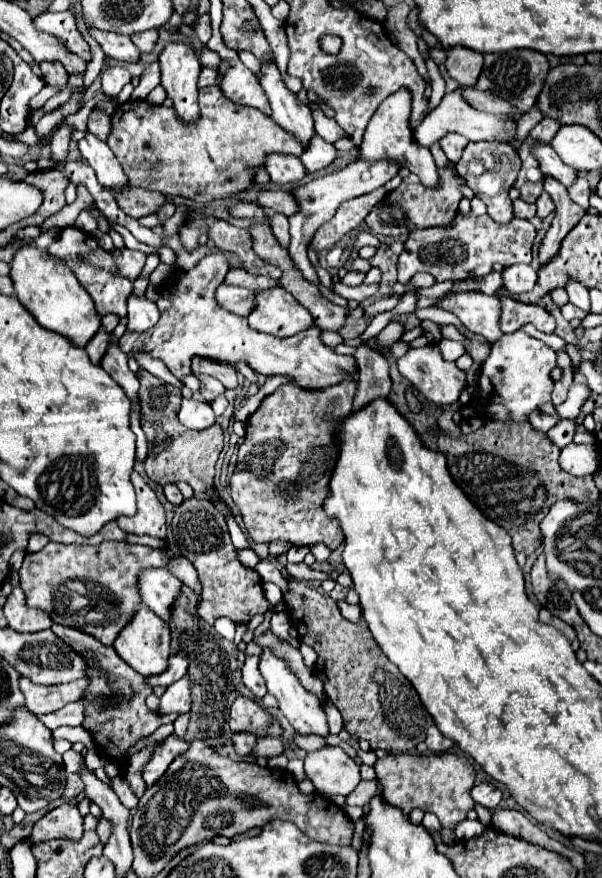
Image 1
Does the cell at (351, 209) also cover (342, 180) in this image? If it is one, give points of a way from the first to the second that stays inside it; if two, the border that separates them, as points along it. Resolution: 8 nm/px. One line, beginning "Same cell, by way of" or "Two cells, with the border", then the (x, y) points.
Two cells, with the border (314, 267), (308, 258), (307, 251), (316, 230), (332, 218), (336, 213), (337, 207), (340, 207), (342, 202), (384, 187)

